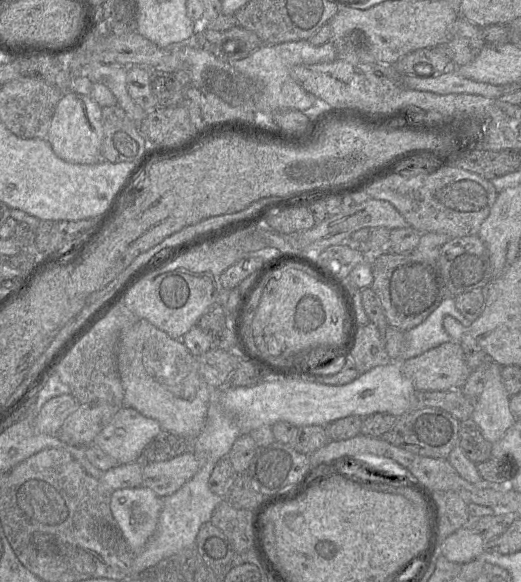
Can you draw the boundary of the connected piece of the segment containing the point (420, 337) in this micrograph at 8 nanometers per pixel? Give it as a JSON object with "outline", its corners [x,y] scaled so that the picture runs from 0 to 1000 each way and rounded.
{"outline":[[[871,512],[850,514],[808,557],[777,570],[777,596],[768,620],[775,622],[854,588],[871,586],[850,562],[856,543],[868,543],[896,564],[904,557],[877,531]]]}

